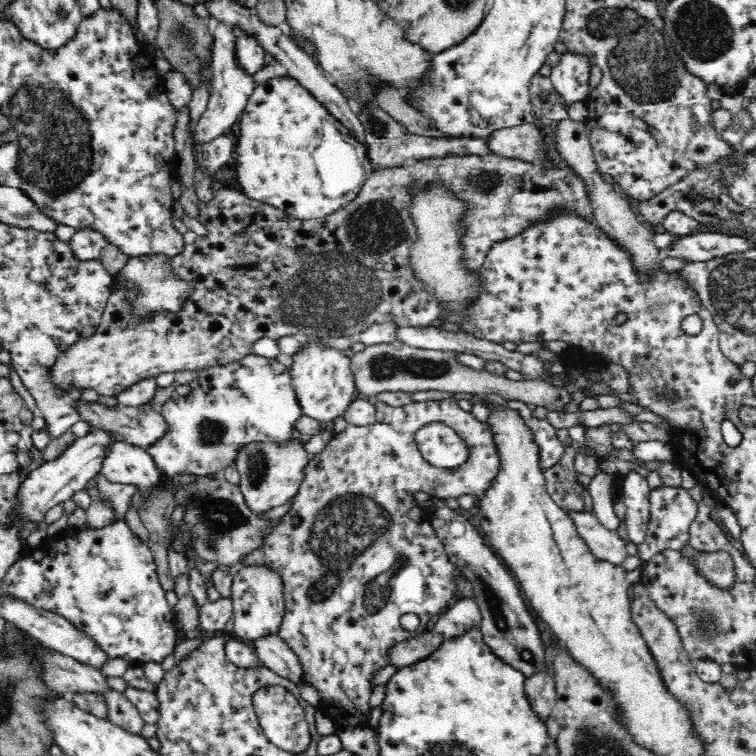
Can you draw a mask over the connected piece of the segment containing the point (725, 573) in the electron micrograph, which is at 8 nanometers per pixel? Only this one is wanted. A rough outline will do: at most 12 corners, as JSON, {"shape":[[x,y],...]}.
{"shape":[[695,552],[700,572],[717,586],[734,582],[728,552]]}

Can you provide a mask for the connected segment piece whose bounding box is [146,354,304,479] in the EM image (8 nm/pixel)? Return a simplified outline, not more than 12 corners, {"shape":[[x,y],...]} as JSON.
{"shape":[[248,355],[172,396],[146,447],[169,479],[234,465],[290,438],[303,410],[289,369]]}

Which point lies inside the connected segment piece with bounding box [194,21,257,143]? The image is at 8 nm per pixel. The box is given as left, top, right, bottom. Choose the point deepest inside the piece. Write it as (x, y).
(231, 86)

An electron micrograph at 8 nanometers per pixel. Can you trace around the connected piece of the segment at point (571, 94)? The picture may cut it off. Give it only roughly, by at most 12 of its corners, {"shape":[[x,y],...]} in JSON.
{"shape":[[564,53],[548,78],[566,108],[587,101],[592,66]]}

